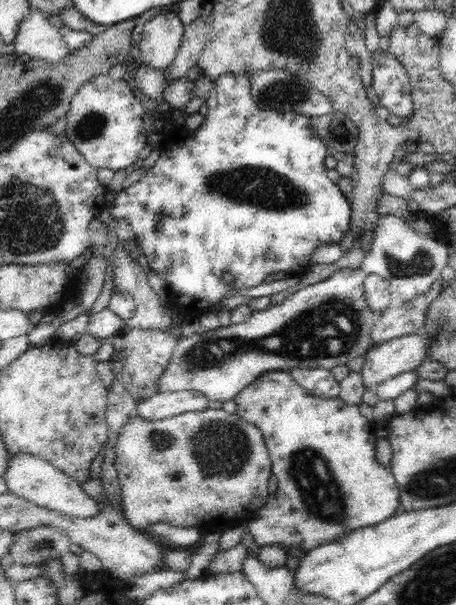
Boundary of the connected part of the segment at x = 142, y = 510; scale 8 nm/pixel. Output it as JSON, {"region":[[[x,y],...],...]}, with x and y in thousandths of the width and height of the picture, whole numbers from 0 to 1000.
{"region":[[[463,669],[443,679],[401,681],[395,686],[338,696],[316,696],[311,689],[294,684],[292,691],[268,709],[254,734],[252,754],[250,770],[261,785],[270,855],[285,869],[300,876],[320,874],[327,866],[344,863],[362,863],[395,873],[436,871],[447,874],[447,866],[461,866],[461,863],[474,863],[474,860],[539,856],[548,846],[561,846],[568,840],[575,840],[590,823],[596,769],[572,711],[557,702],[548,702],[548,699],[539,699],[535,693],[526,693],[515,683],[502,684],[502,681],[487,678],[478,669]]]}

